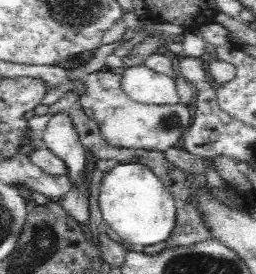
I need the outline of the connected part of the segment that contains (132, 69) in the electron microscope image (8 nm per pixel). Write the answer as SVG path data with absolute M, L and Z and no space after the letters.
M136 61L130 62L123 74L122 83L123 90L134 102L154 106L183 104L173 76L156 73Z

